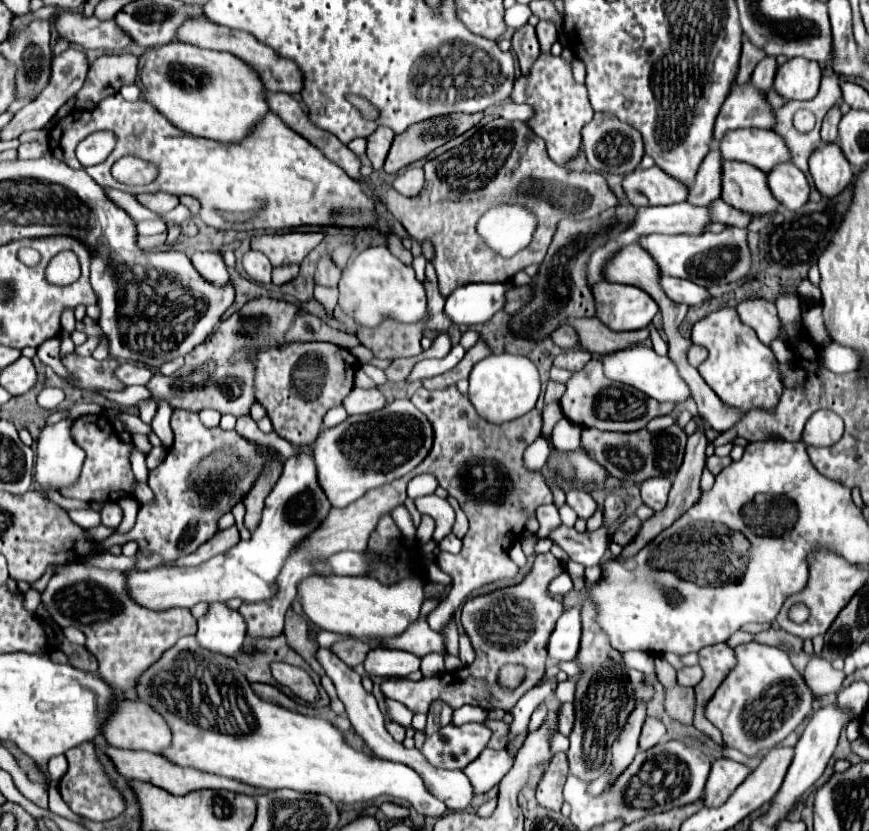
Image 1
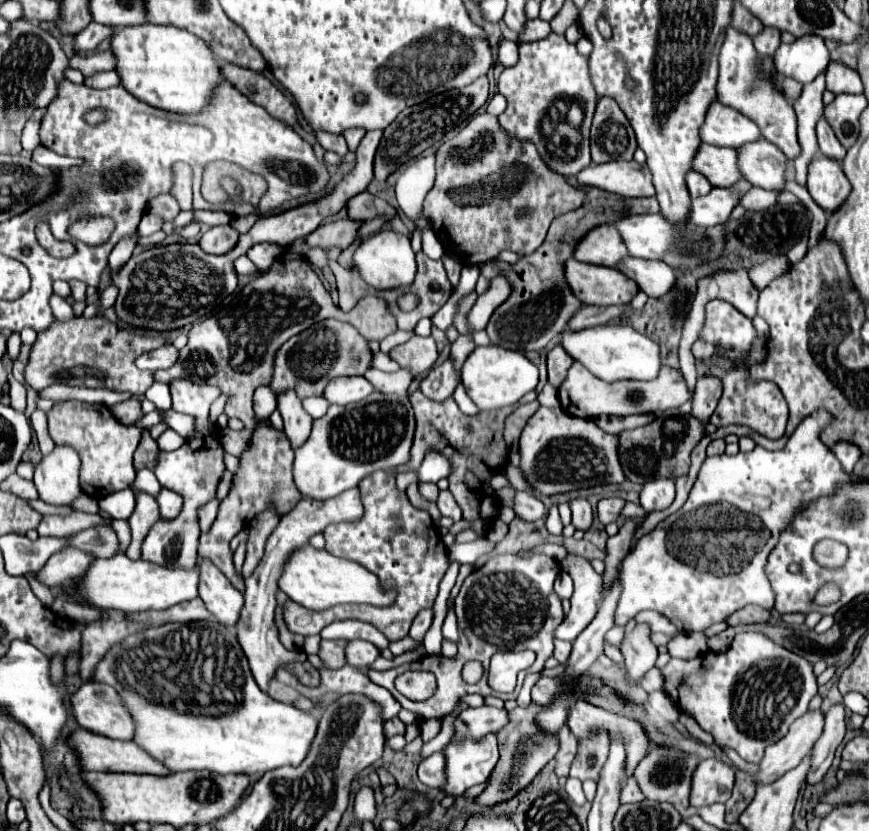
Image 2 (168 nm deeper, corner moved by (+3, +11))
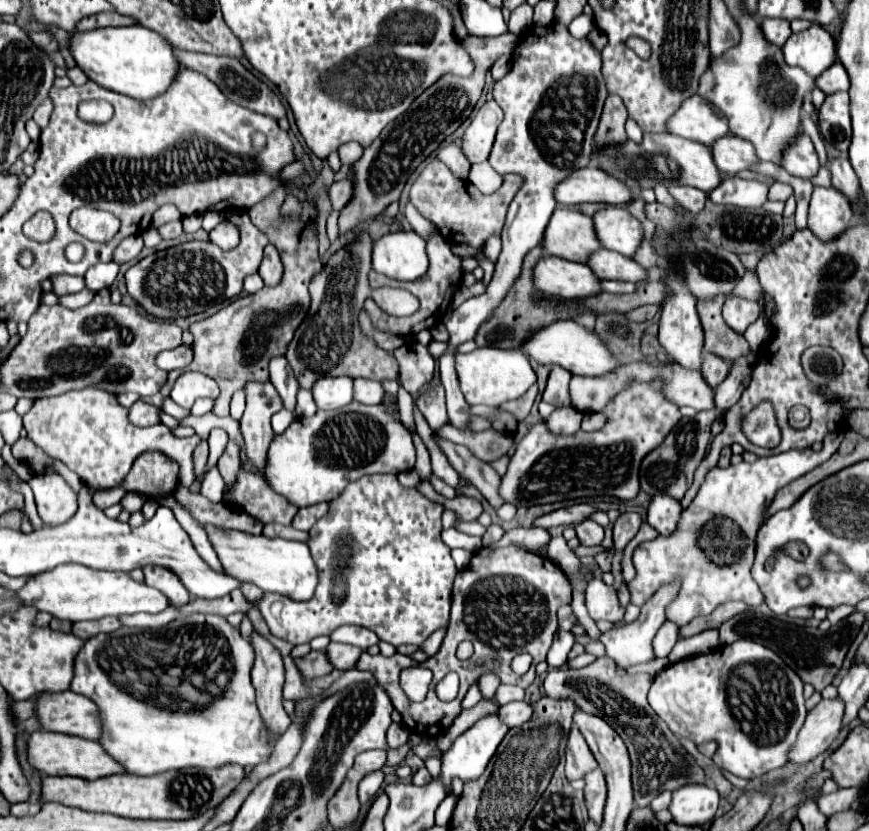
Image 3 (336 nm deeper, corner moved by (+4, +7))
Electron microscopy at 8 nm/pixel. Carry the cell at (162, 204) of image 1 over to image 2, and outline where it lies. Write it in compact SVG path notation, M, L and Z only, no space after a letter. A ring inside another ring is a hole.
M161 193L159 197L153 197L147 203L147 209L159 217L163 217L165 221L173 221L173 217L179 213L179 205L175 201L175 197L171 193Z

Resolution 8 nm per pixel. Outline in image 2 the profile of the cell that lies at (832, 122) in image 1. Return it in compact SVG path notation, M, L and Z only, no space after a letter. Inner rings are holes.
M821 117L817 123L817 139L819 139L819 149L825 157L835 157L837 161L841 161L845 157L845 149L837 141L837 137L825 117Z

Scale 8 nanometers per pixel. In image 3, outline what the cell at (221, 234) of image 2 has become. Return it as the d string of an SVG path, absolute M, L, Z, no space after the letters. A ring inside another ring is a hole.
M222 221L218 227L214 227L210 231L210 241L214 241L220 249L234 249L240 241L240 233L238 227L230 221Z

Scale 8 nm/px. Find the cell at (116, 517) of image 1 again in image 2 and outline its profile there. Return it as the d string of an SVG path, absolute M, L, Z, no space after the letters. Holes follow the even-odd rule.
M131 489L109 493L99 499L99 509L109 513L111 519L129 519L135 509L135 495L131 493Z

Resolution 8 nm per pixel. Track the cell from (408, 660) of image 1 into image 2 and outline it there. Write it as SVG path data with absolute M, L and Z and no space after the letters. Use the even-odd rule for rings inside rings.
M355 639L347 645L347 663L359 669L365 669L367 665L371 665L379 655L381 655L381 649L377 649L369 641Z

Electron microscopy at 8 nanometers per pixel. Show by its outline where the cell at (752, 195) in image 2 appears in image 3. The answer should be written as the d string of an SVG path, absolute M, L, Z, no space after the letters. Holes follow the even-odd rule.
M776 181L776 183L770 187L770 195L768 195L768 197L770 197L772 201L786 201L790 195L792 195L792 187L786 185L786 183L778 183L778 181Z

